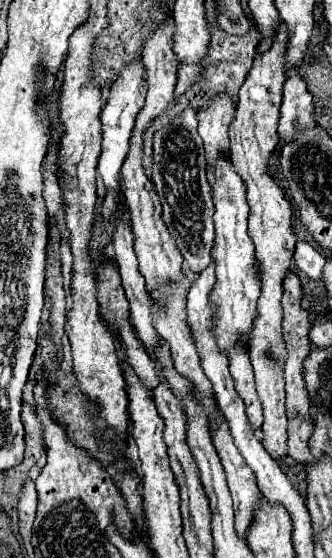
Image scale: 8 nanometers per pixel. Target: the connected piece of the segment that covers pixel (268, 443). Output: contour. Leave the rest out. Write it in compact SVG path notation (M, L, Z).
M281 22L277 28L275 44L269 52L255 56L253 68L239 90L237 114L229 128L231 134L231 164L235 172L243 178L247 190L247 202L251 206L249 212L249 234L255 244L255 256L259 264L261 276L261 296L257 302L257 318L251 328L249 338L249 354L255 370L257 392L263 402L263 426L261 438L265 450L273 458L287 456L287 418L285 418L285 378L283 368L287 362L287 348L281 334L281 296L283 296L283 280L291 268L293 252L295 252L295 234L291 228L293 208L285 198L281 186L269 174L269 156L275 150L279 136L279 106L283 102L283 82L285 82L285 48L287 48L287 28Z

